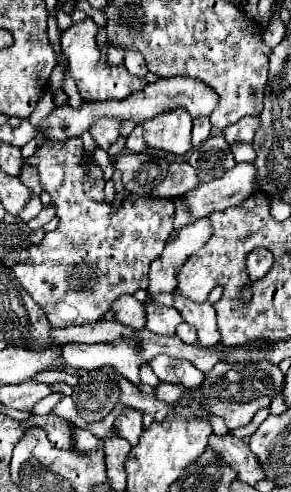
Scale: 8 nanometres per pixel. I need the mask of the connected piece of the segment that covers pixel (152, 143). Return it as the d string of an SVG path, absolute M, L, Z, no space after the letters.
M168 110L166 114L158 114L154 118L148 118L144 126L144 140L150 148L166 150L172 154L184 154L192 148L190 144L190 130L192 130L192 116L186 110Z

